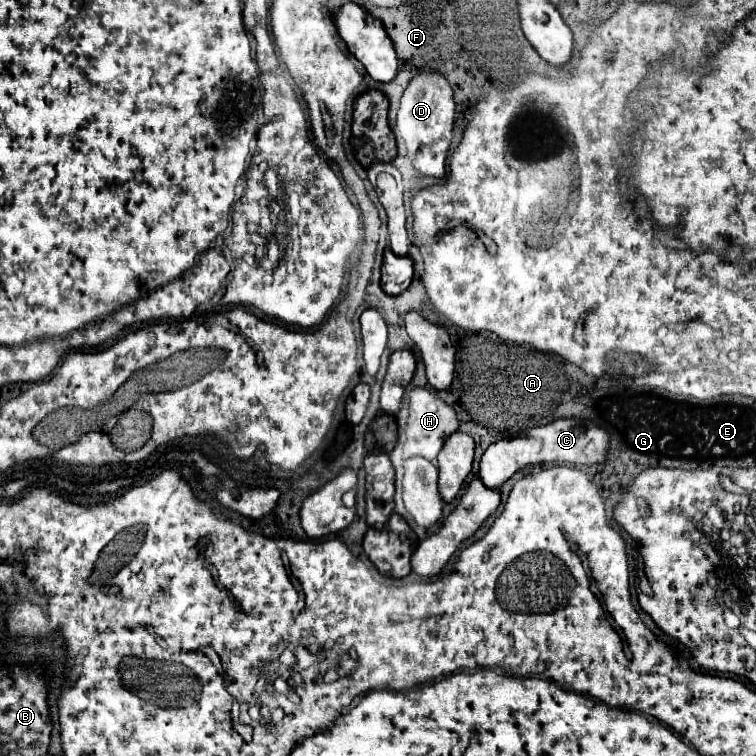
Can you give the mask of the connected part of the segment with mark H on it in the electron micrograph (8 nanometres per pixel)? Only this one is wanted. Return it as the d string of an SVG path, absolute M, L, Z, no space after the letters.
M415 388L409 392L409 418L407 418L407 442L403 448L403 458L413 458L413 456L421 456L427 458L429 462L437 464L437 454L441 452L445 440L459 430L459 420L455 410L445 404L443 400L439 400L437 396L433 396L429 390L425 388Z

